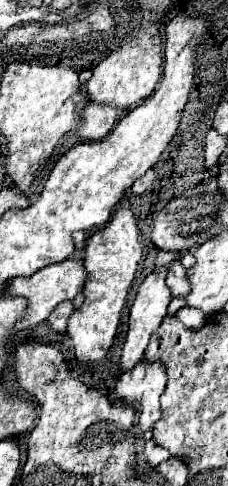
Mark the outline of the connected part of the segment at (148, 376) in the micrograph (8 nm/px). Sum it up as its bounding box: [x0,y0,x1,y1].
[116,360,168,430]

